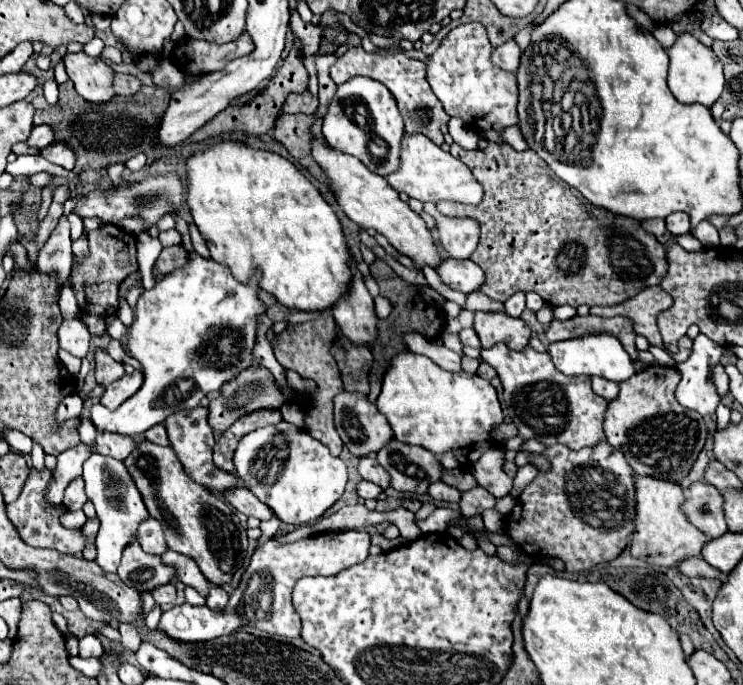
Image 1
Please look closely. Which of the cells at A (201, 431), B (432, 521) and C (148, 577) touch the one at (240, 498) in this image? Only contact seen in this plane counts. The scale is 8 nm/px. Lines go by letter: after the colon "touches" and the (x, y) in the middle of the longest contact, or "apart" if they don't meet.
A: touches (230, 489)
B: apart
C: apart

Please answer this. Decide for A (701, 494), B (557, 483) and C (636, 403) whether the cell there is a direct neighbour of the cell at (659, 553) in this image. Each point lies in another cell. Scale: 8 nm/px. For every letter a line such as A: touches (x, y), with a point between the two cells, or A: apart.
A: touches (689, 520)
B: touches (633, 510)
C: touches (657, 477)

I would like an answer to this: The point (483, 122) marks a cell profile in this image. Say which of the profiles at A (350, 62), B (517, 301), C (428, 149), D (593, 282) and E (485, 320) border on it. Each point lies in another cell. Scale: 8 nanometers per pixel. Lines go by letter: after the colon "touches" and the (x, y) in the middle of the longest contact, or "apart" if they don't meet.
A: touches (435, 94)
B: apart
C: apart
D: touches (494, 141)
E: apart

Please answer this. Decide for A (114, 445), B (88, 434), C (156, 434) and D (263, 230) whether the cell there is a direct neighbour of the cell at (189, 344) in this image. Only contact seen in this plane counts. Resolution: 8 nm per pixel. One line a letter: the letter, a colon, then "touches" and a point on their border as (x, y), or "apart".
A: touches (117, 433)
B: touches (94, 425)
C: touches (150, 428)
D: touches (236, 277)

